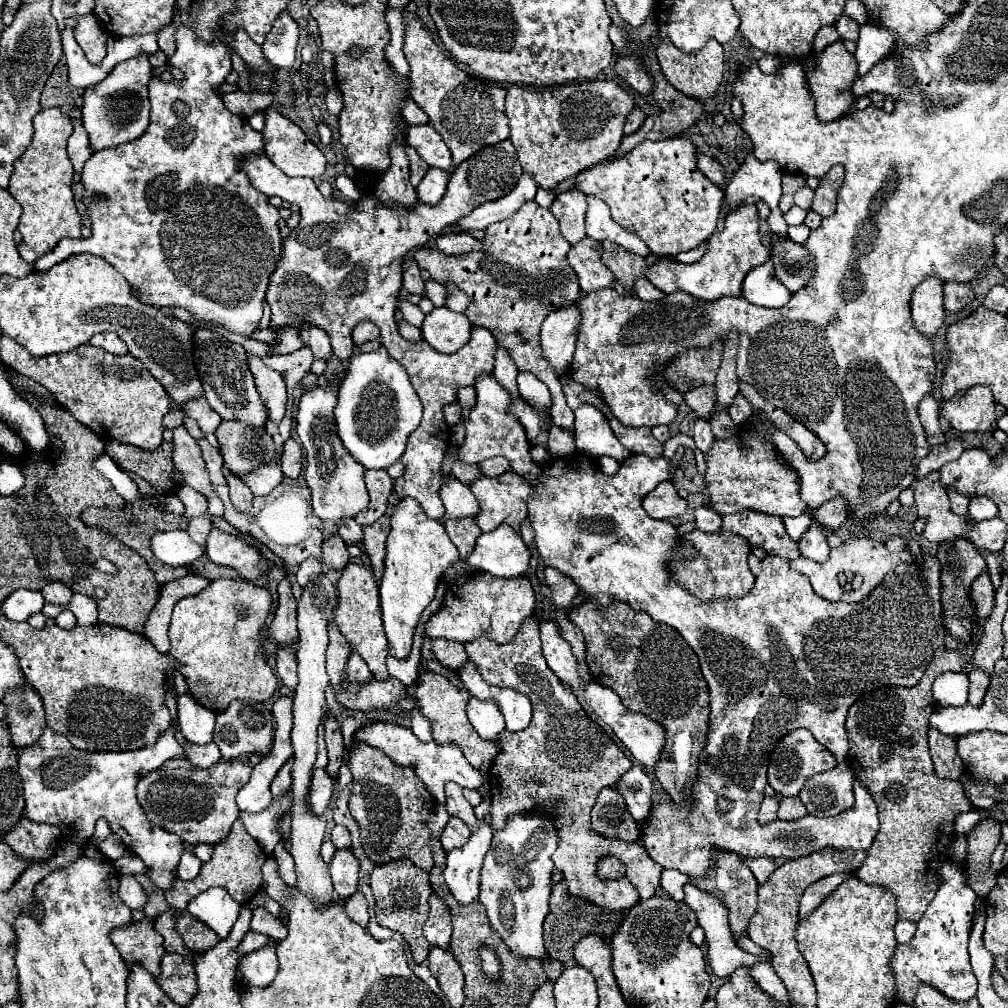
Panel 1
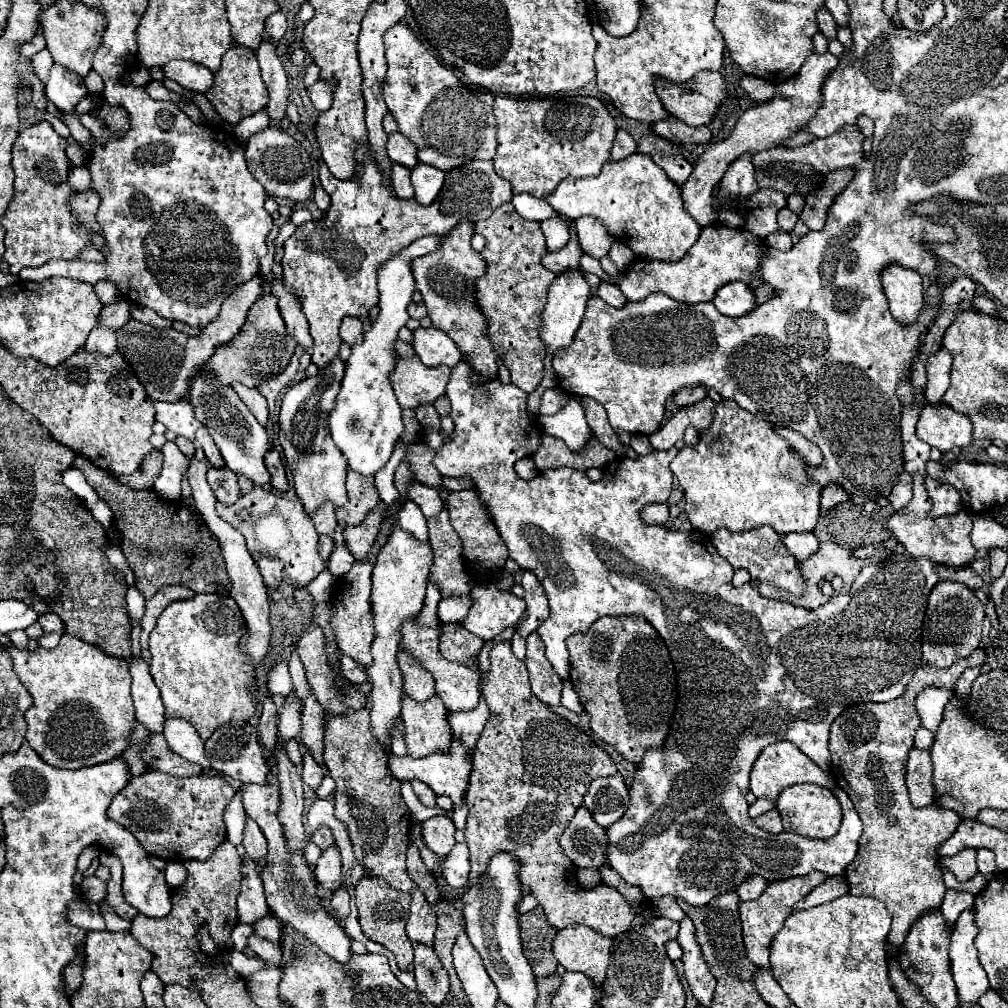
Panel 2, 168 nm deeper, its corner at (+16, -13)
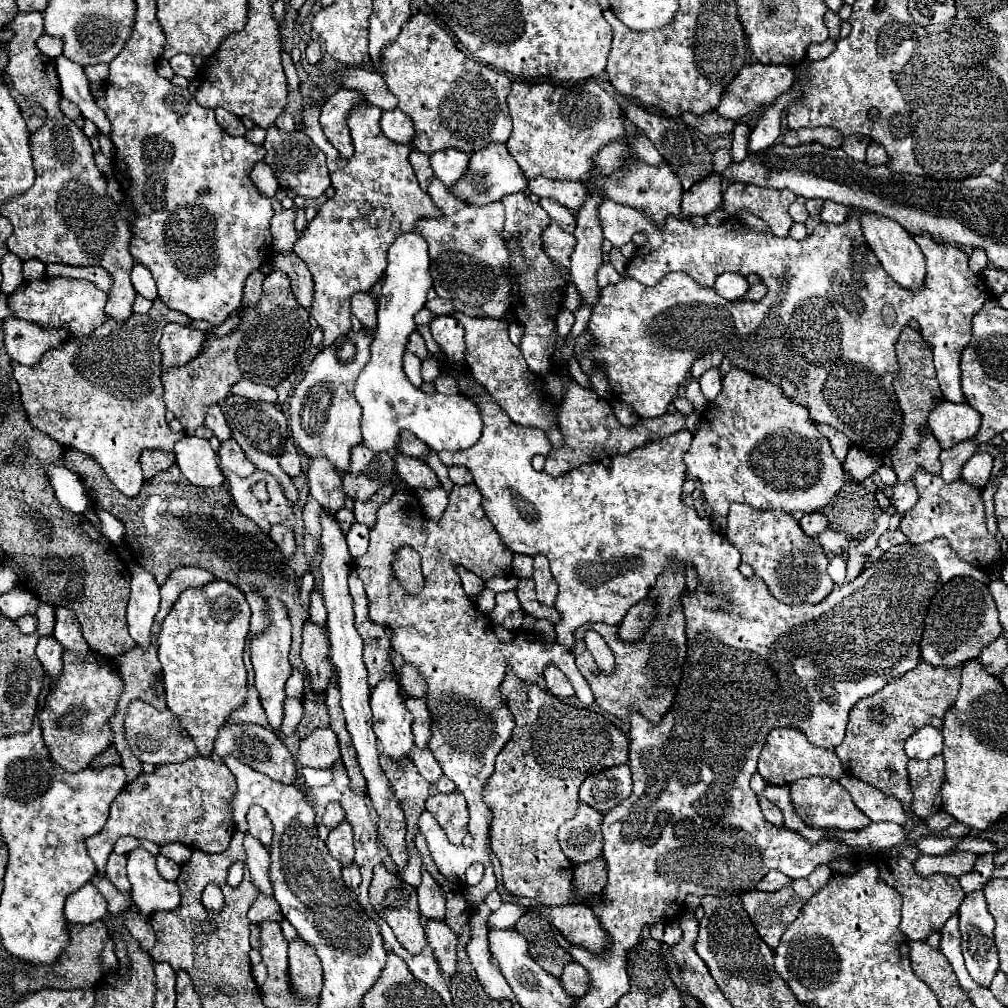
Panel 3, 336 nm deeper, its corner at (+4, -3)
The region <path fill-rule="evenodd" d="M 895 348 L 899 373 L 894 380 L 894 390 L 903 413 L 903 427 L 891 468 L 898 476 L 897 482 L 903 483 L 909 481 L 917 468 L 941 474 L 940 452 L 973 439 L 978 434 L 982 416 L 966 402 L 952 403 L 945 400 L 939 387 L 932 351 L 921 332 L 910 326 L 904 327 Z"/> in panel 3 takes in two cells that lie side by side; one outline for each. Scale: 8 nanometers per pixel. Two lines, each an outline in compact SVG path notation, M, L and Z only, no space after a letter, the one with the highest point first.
M910 326L904 327L895 348L899 373L894 380L894 390L903 413L903 427L891 468L898 476L897 482L903 483L909 481L917 468L924 468L928 473L941 474L939 455L943 449L927 428L927 419L930 411L945 401L945 397L939 387L932 351L922 338L921 332Z
M945 400L930 411L927 428L944 450L973 439L978 434L981 421L981 414L968 403L952 403Z

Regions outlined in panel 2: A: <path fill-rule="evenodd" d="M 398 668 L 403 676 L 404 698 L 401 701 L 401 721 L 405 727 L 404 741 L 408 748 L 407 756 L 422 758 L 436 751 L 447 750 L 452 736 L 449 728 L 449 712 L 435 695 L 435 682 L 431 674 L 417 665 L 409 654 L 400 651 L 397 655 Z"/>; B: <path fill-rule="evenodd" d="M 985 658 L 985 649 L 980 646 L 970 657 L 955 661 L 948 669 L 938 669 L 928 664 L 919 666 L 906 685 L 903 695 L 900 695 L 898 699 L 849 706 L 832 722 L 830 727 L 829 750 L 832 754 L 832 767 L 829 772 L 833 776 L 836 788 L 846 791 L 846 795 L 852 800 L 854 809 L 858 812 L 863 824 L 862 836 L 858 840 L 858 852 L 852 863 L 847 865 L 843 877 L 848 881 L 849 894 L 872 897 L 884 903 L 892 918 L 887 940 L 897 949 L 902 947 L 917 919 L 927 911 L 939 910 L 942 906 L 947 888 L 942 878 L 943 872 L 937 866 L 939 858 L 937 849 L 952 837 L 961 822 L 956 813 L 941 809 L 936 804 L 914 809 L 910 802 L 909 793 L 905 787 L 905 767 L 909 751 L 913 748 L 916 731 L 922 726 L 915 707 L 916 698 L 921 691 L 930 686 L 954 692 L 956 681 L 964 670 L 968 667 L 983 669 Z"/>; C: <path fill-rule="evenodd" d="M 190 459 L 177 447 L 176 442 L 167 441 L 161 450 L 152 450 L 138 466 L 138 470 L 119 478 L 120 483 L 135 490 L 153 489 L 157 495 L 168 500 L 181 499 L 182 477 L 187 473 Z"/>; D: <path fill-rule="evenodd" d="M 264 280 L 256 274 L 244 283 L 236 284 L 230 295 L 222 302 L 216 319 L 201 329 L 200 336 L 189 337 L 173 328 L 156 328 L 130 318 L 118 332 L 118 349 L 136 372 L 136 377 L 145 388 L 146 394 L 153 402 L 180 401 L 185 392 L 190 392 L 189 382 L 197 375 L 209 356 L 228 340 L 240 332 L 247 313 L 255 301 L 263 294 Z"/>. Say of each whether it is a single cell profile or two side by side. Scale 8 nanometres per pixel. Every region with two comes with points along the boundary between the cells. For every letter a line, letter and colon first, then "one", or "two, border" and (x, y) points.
A: two, border (434, 695), (420, 701), (405, 696)
B: one
C: two, border (161, 450), (160, 453), (163, 457), (162, 465), (158, 476), (152, 483), (153, 488)
D: one

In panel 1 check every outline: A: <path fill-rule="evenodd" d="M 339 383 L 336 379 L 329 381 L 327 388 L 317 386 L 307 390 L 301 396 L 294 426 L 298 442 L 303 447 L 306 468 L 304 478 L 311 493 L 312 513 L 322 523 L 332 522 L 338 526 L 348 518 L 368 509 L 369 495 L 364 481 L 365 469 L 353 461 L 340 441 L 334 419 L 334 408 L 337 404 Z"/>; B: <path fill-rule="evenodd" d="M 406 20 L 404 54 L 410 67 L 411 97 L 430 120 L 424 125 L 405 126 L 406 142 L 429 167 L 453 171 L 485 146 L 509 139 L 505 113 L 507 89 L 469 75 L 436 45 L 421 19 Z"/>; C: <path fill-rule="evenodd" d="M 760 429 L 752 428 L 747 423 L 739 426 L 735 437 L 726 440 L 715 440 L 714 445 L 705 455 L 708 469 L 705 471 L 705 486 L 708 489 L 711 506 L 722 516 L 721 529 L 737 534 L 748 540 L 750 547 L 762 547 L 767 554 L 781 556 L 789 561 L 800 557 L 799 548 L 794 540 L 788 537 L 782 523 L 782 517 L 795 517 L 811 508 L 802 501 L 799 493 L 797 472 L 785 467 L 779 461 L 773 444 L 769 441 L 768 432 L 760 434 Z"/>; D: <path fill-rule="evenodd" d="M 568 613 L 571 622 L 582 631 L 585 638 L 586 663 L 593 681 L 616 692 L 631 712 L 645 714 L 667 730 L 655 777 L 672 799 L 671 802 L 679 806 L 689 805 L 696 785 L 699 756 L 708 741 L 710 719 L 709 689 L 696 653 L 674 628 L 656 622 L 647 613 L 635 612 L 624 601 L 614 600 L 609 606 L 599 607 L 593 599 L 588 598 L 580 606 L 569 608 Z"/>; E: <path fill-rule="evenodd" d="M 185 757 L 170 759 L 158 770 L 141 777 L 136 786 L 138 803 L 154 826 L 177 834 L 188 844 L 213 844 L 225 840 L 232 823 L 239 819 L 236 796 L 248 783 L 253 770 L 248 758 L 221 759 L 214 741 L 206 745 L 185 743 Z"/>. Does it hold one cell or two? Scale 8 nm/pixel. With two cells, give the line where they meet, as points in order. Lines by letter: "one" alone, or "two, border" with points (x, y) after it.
A: one
B: two, border (429, 122), (441, 135), (450, 152), (453, 166)
C: two, border (722, 517), (725, 514), (746, 508), (756, 509), (760, 512), (781, 517)
D: one
E: two, border (185, 757), (194, 765), (202, 768), (208, 767), (221, 759)

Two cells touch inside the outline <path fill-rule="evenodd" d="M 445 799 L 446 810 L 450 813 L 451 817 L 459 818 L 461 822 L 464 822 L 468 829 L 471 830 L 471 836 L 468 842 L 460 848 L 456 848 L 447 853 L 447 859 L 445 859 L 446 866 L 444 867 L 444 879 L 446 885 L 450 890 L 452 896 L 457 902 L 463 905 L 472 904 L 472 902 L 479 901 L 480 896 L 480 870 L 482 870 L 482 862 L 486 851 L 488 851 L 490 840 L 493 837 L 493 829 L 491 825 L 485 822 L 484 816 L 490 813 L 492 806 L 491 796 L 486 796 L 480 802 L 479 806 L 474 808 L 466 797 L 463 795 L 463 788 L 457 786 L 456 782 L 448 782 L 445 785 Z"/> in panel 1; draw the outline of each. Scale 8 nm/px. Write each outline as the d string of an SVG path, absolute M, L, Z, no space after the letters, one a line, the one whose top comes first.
M448 782L445 785L446 810L451 817L459 818L464 822L471 833L476 833L479 827L478 818L474 812L474 807L470 805L463 795L463 788L457 786L456 782Z
M486 796L480 802L479 806L474 808L474 812L478 818L479 827L476 833L471 833L468 842L460 848L456 848L447 853L447 859L445 859L446 866L444 867L444 879L446 885L450 890L452 896L457 902L463 905L472 904L472 902L479 901L480 896L480 870L482 870L482 862L486 851L488 851L490 840L493 837L493 829L491 825L485 822L484 816L490 813L490 808L492 806L491 796Z

